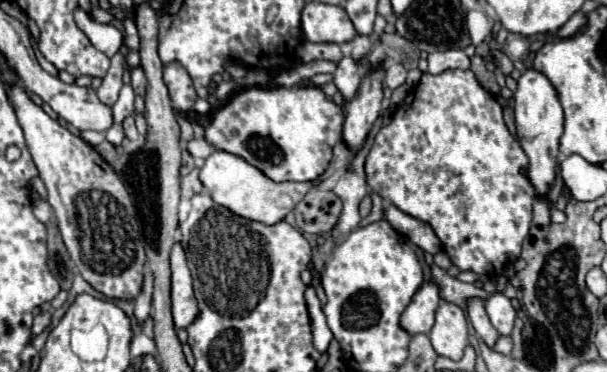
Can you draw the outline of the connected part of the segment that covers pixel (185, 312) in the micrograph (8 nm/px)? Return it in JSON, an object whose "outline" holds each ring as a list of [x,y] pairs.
{"outline":[[[174,244],[170,254],[172,316],[176,328],[188,328],[198,316],[198,304],[192,290],[192,276],[186,264],[186,254],[180,244]]]}

